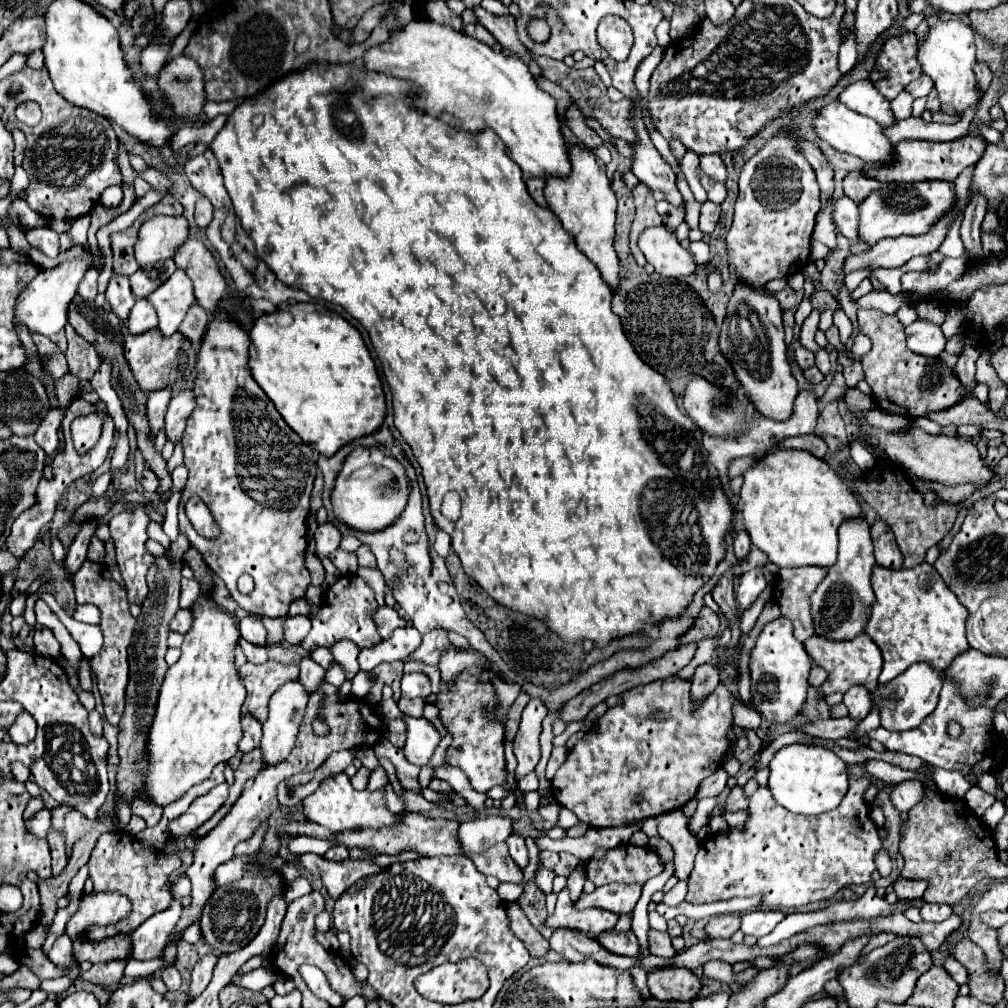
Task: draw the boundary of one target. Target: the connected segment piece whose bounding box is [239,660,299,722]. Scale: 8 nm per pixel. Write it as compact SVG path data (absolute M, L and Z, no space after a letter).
M267 660L265 664L251 664L239 668L241 682L247 688L247 700L243 712L253 714L259 722L267 720L267 704L273 692L287 680L297 680L299 666L283 666L279 662Z

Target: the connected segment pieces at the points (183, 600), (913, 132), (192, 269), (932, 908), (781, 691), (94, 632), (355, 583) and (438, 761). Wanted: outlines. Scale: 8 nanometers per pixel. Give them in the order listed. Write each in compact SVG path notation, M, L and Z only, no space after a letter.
M182 578L179 608L183 608L183 610L191 608L191 604L195 602L197 596L199 596L199 584L195 582L195 579Z
M977 106L969 107L955 124L935 124L923 118L899 120L895 126L885 128L885 136L897 144L899 140L929 140L929 142L953 142L969 134L969 124L976 114Z
M187 240L173 256L177 268L185 270L193 280L197 302L207 310L215 312L219 304L231 298L225 278L219 272L219 264L213 254L199 240Z
M923 904L923 908L921 908L921 918L925 922L943 922L949 916L951 916L949 904Z
M787 618L771 620L763 626L755 648L749 654L749 672L751 672L751 696L753 706L771 722L791 722L803 708L807 696L807 676L811 670L809 654L805 646L793 636L793 624Z
M43 593L39 595L39 598L43 599L51 610L59 616L59 620L63 622L63 625L69 628L69 634L73 636L73 640L77 640L77 644L79 644L79 648L81 648L81 652L83 652L85 658L91 658L91 656L95 656L95 654L101 650L101 646L103 646L103 636L101 636L99 626L83 624L83 622L73 620L73 618L57 604L54 596L49 593Z
M341 576L335 584L329 586L321 610L309 616L312 627L303 642L301 642L301 646L307 652L313 652L319 646L329 648L329 646L340 640L353 642L359 650L379 644L381 636L379 636L379 632L375 628L375 622L373 622L375 608L377 608L377 602L375 602L373 590L367 586L367 582L363 578L359 578L359 576Z
M449 733L446 734L444 738L441 739L435 753L430 759L428 766L435 768L437 766L441 766L445 760L446 750L451 744L451 735Z

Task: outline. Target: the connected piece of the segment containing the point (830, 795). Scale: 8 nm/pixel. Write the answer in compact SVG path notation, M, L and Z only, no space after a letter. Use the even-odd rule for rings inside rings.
M791 744L781 748L771 760L769 788L773 798L795 814L815 816L837 808L849 788L847 764L837 758L831 750L819 746L799 746Z

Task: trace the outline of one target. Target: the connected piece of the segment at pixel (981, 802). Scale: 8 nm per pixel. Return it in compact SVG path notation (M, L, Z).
M973 786L967 790L965 794L965 804L969 806L969 810L977 816L983 816L983 812L995 802L993 796L989 796L987 792L983 792L979 786Z

